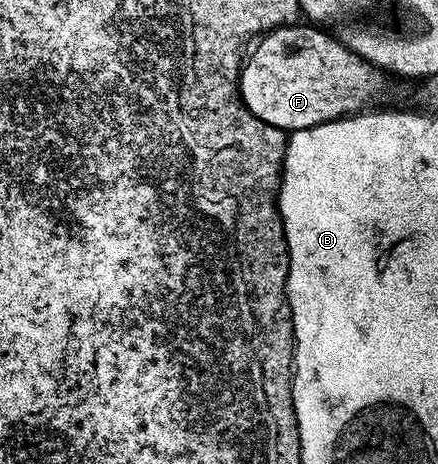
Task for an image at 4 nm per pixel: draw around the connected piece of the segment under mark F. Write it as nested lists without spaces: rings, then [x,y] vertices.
[[[301,23],[286,24],[264,33],[252,45],[253,53],[244,57],[239,91],[246,110],[255,114],[255,118],[292,134],[384,105],[381,103],[389,88],[382,69],[352,52],[338,37],[336,40],[328,36],[321,29],[324,27]]]

